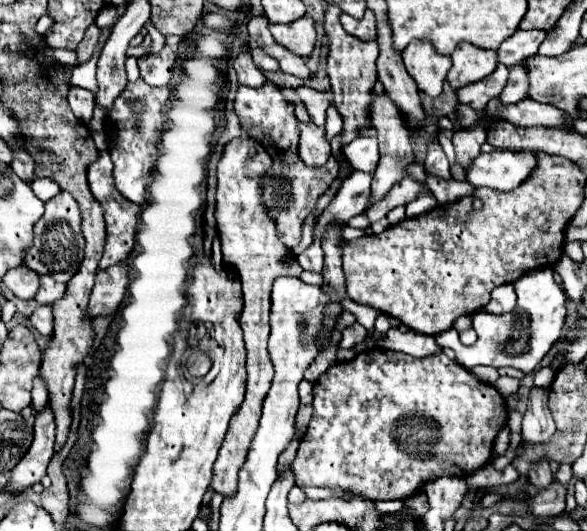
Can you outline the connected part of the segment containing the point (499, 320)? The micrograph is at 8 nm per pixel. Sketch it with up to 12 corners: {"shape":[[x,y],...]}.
{"shape":[[552,269],[516,283],[508,315],[472,317],[478,341],[436,337],[464,367],[532,373],[562,337],[566,293]]}

